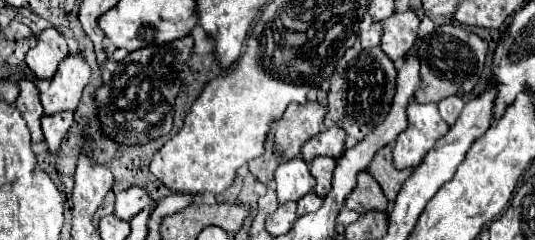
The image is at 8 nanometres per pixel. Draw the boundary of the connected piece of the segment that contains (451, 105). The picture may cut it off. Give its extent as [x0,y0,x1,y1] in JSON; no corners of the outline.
[438,97,464,125]

